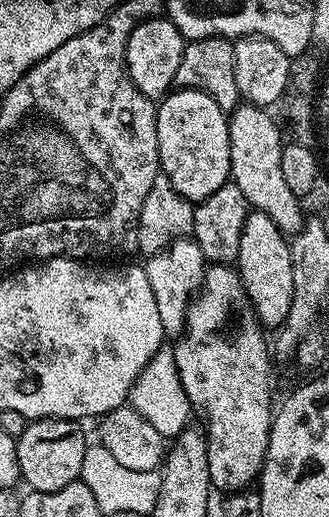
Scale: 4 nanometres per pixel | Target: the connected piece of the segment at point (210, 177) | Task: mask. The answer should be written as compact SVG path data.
M176 88L159 101L156 109L158 154L162 174L170 178L170 186L186 199L199 202L210 198L214 190L229 183L230 134L229 117L210 98L196 88Z

